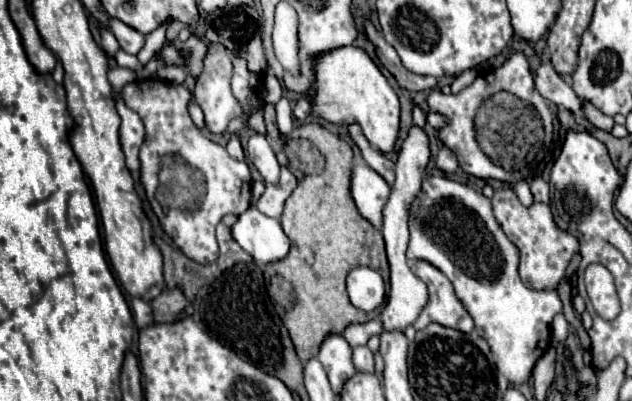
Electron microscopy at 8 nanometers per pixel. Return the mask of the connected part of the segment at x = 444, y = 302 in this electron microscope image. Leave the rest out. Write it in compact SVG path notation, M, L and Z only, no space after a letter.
M414 260L410 262L410 268L428 286L428 302L420 312L420 316L416 318L414 328L422 330L428 324L438 322L442 326L456 328L460 332L472 332L474 320L466 312L464 304L458 300L452 282L426 260Z

